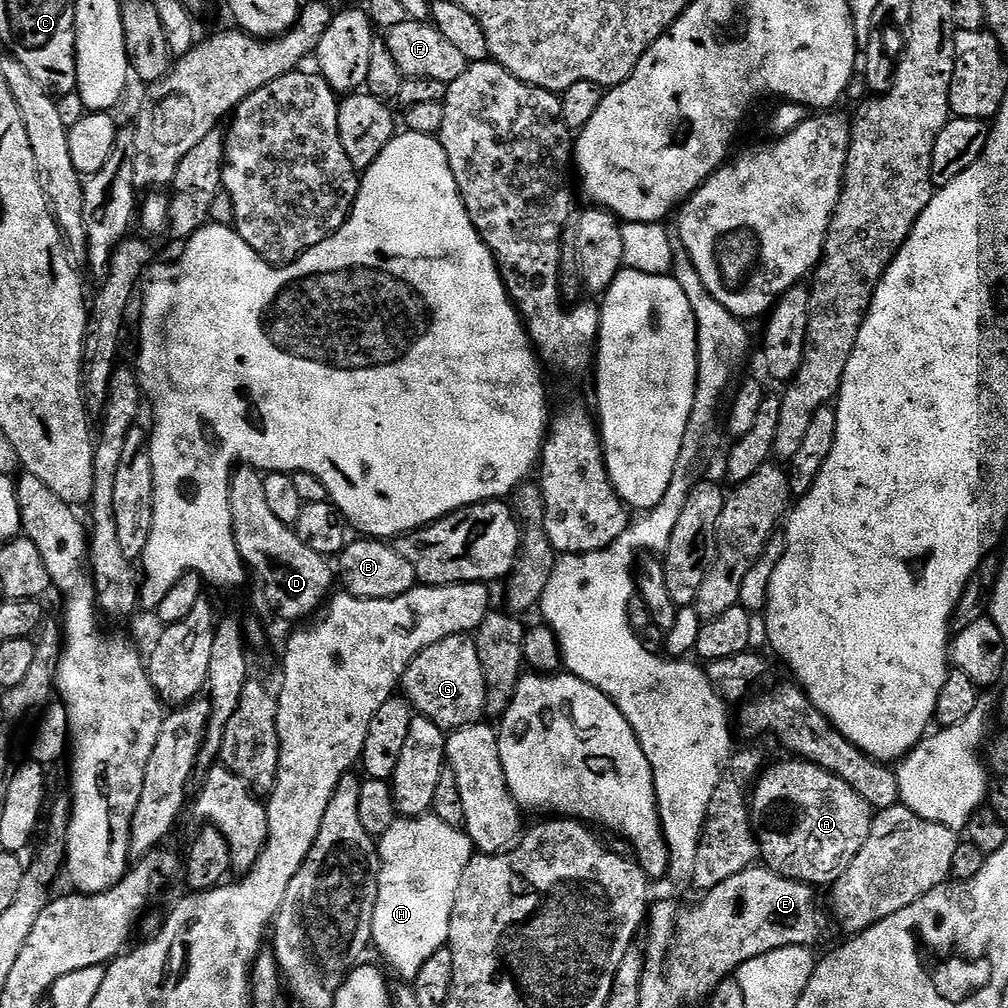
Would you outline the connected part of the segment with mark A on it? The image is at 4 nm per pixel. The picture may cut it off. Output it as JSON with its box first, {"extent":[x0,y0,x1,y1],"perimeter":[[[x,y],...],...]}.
{"extent":[750,758,874,886],"perimeter":[[[788,758],[781,764],[769,763],[756,778],[750,792],[750,811],[760,844],[763,863],[772,872],[791,880],[800,880],[803,884],[813,886],[831,886],[843,872],[848,869],[849,862],[866,846],[866,838],[870,838],[874,810],[863,798],[842,778],[822,770],[817,764],[799,758]]]}

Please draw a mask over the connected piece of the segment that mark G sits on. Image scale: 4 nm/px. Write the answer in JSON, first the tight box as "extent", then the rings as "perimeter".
{"extent":[402,634,486,733],"perimeter":[[[468,634],[451,636],[422,650],[404,671],[402,696],[419,715],[433,720],[445,733],[481,723],[485,719],[486,680],[482,678],[475,639]]]}

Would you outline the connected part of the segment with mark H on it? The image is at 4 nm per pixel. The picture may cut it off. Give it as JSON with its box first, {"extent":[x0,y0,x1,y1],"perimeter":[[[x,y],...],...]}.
{"extent":[372,814,472,981],"perimeter":[[[425,814],[415,818],[400,818],[378,840],[380,853],[380,885],[378,902],[374,906],[372,944],[384,955],[384,960],[401,976],[401,981],[415,981],[418,970],[433,954],[448,943],[450,918],[462,882],[462,870],[472,860],[472,839],[460,828],[442,822],[437,816]]]}

